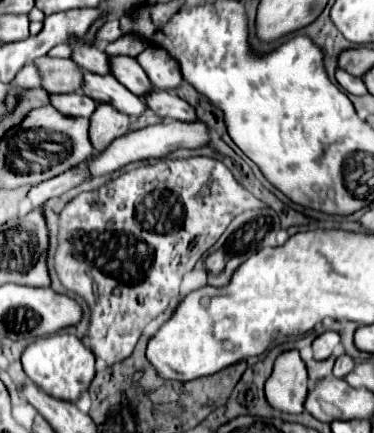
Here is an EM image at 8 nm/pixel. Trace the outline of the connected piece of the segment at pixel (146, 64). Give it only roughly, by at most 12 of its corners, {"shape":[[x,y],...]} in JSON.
{"shape":[[163,48],[137,56],[153,88],[177,90],[179,64]]}

